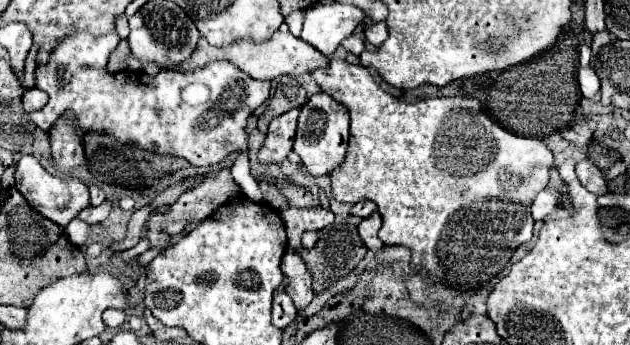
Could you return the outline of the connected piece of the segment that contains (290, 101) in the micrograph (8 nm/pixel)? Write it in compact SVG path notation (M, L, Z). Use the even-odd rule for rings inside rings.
M284 76L278 82L276 92L274 92L268 108L258 118L258 130L266 134L268 132L268 124L270 124L272 118L276 118L276 116L280 116L280 114L284 114L284 112L288 112L292 108L300 108L306 100L308 98L306 98L306 92L304 92L302 84L298 80L294 80L294 78Z

